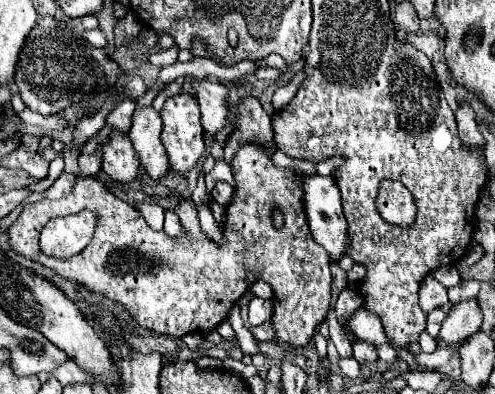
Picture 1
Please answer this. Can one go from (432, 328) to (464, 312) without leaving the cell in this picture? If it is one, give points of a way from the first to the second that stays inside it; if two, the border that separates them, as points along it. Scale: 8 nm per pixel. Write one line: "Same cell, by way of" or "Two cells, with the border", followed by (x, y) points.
Two cells, with the border (439, 336), (440, 328), (442, 327), (443, 321), (447, 318), (448, 312), (451, 310), (451, 306)

